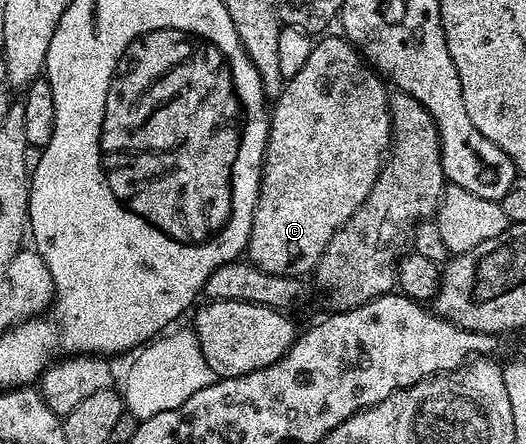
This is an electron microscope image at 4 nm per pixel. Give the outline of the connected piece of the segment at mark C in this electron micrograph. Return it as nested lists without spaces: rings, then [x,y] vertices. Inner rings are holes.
[[[345,35],[326,36],[315,43],[312,54],[308,54],[308,62],[300,69],[300,74],[289,77],[282,85],[282,92],[273,101],[270,112],[270,137],[266,143],[266,159],[262,161],[262,185],[258,191],[258,205],[252,218],[252,234],[248,245],[248,259],[260,270],[277,276],[296,276],[299,278],[313,273],[318,267],[320,258],[332,242],[332,238],[360,210],[360,206],[368,198],[374,188],[376,178],[382,173],[382,166],[392,148],[392,113],[390,111],[390,97],[383,77],[364,59],[361,52],[346,39]]]

